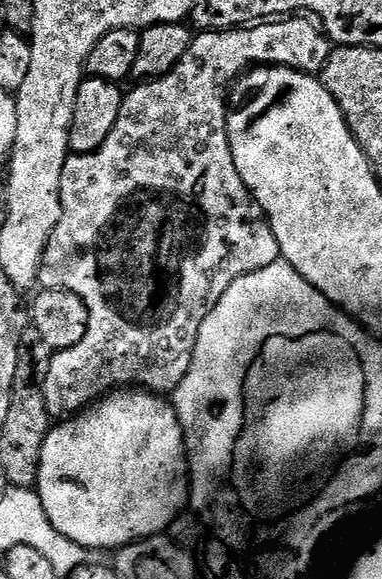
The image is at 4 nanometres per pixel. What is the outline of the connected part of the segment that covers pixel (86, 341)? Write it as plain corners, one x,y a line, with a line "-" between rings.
296,16
300,18
284,18
281,22
264,22
261,26
252,26
249,30
228,30
225,34
200,34
196,39
193,40
192,46
185,45
183,47
182,53
161,73
159,76
153,77
151,79
152,82
149,86
136,86
132,91
129,92
128,95
123,95
122,101
119,103
118,109
116,111
116,117
111,126
108,127
107,134
104,135
103,138
100,139
98,145
95,148
89,149
87,152
72,152
69,153
69,158
64,162
64,174
59,175
58,178
58,198
60,194
60,219
56,222
56,227
52,230
52,235
47,235
46,241
42,246
42,266
49,270
50,273
53,274
55,281
59,283
59,285
63,286
66,290
73,290
74,293
79,296
82,300
82,304
86,308
86,312
88,313
88,321
85,322
82,333
73,341
71,344
65,345
63,348
57,349
55,351
56,354
52,359
48,362
48,371
44,374
44,382
42,381
42,393
44,395
45,403
52,404
52,402
76,402
79,398
84,398
88,393
91,392
95,386
108,386
104,388
128,388
135,384
140,388
147,388
153,392
168,392
175,387
181,373
182,373
182,363
186,358
186,342
184,346
184,337
189,337
190,331
194,326
194,318
192,322
192,313
195,312
196,309
199,308
200,305
203,307
205,303
209,301
208,293
212,290
212,277
215,276
216,273
219,272
220,269
223,268
224,265
227,264
228,261
231,260
235,254
252,254
255,250
260,250
263,246
271,247
273,245
274,239
272,236
272,229
270,228
270,224
268,223
268,217
264,215
262,212
262,208
257,206
256,201
252,199
252,193
248,191
246,188
246,184
242,184
242,180
238,176
238,172
234,168
234,160
232,159
232,153
229,152
228,147
226,145
226,135
223,131
225,119
222,117
222,102
220,106
220,90
216,87
216,65
219,62
224,62
228,58
228,54
236,54
240,49
245,46
248,50
253,50
256,54
273,54
275,61
277,63
283,64
285,66
295,66
297,68
307,67
307,62
311,60
312,57
316,54
316,49
320,46
320,34
321,31
318,29
317,23
313,21
311,17
308,16

